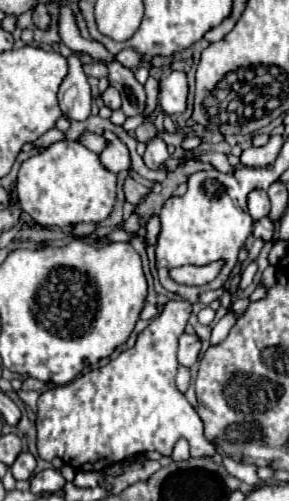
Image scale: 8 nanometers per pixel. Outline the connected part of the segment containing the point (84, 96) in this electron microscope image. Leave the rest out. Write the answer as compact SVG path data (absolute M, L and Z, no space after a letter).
M70 56L68 66L70 66L68 76L64 78L58 90L60 108L62 112L66 112L66 118L70 120L86 120L92 108L90 84L88 84L88 78L82 70L82 62L78 60L78 56Z

